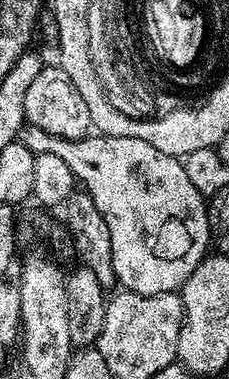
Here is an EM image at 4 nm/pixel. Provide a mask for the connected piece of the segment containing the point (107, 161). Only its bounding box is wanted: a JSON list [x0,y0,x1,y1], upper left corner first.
[19,124,211,296]

